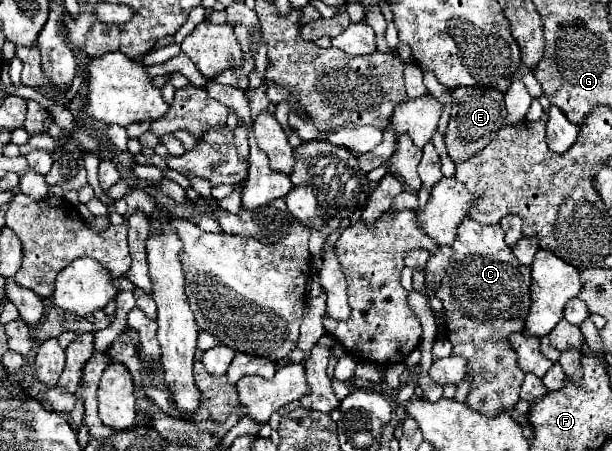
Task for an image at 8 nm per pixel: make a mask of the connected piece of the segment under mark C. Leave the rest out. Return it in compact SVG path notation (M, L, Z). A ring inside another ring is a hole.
M463 219L457 227L451 249L453 255L445 267L441 285L435 289L425 287L425 291L443 301L447 339L453 345L453 355L467 361L471 389L465 403L469 409L485 417L495 417L499 409L515 407L525 377L517 367L515 351L507 347L507 337L523 331L523 321L531 305L531 269L517 263L511 247L505 243L505 231L501 225L483 225L473 219Z

